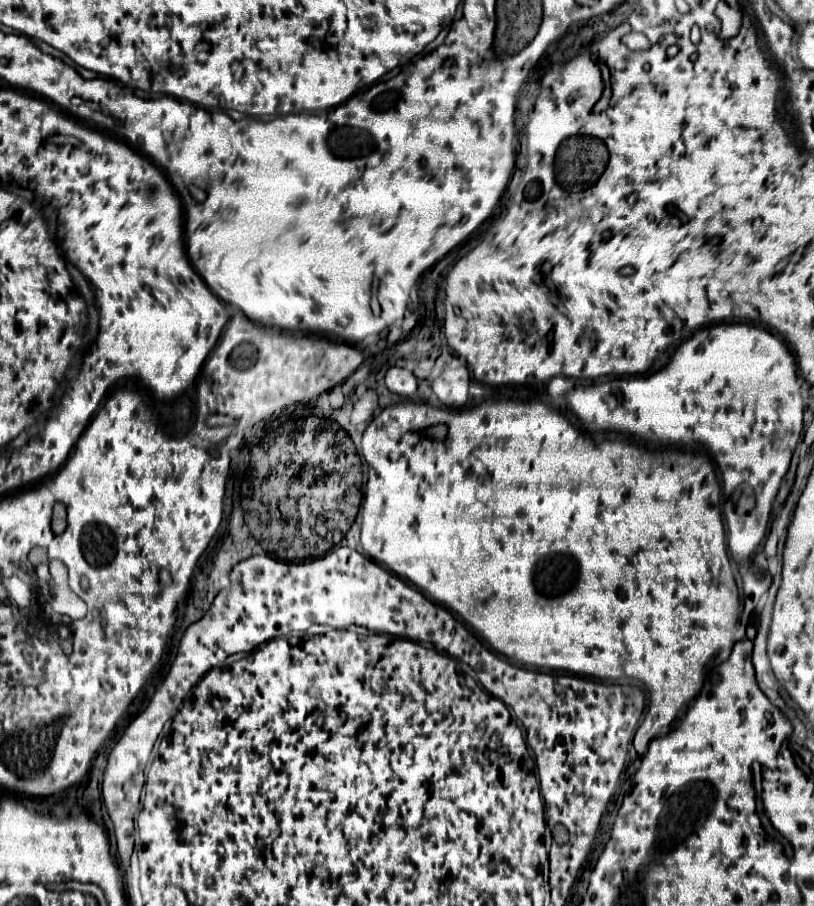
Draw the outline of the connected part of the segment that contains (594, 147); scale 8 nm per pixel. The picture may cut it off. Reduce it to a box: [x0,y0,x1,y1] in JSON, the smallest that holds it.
[555,135,609,191]

